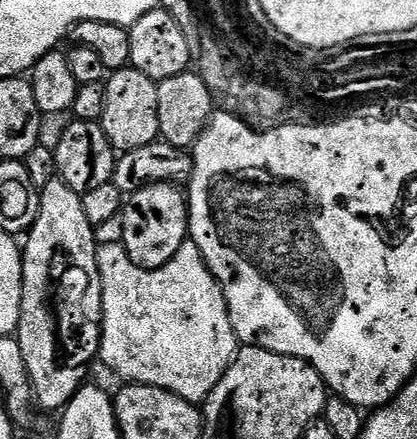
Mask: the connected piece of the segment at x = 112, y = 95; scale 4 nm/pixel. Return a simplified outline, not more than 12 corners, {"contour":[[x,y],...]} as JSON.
{"contour":[[133,68],[103,85],[102,126],[132,153],[160,140],[158,84]]}

